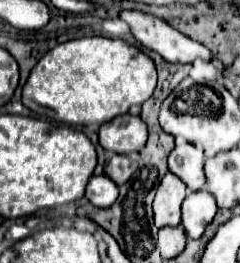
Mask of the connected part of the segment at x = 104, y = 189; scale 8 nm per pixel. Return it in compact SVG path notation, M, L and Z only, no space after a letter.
M104 174L92 176L88 186L86 186L86 198L98 206L98 208L108 208L116 202L119 196L118 186Z

